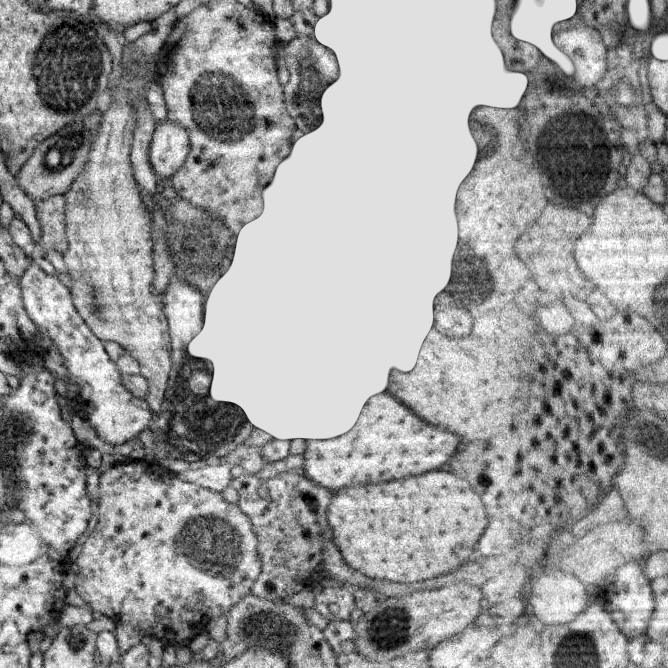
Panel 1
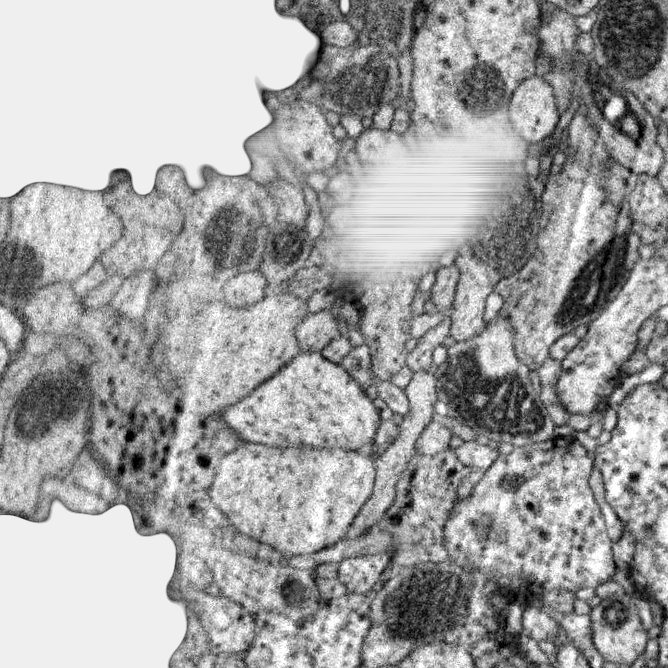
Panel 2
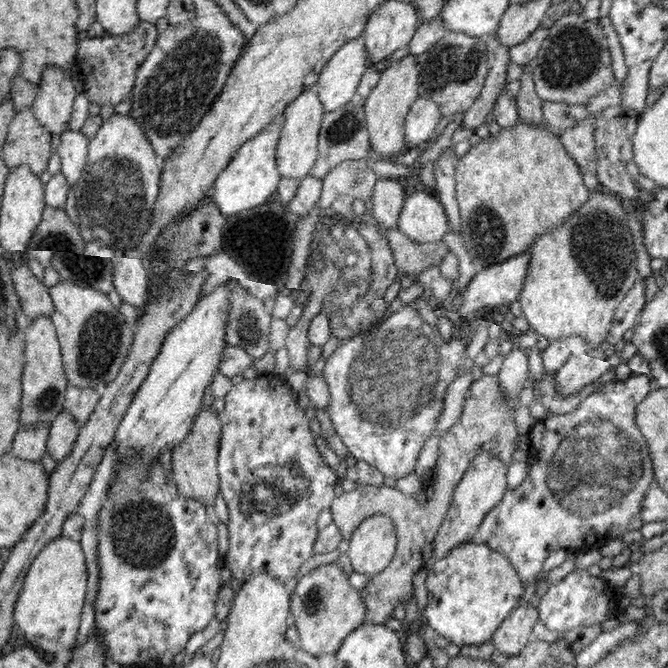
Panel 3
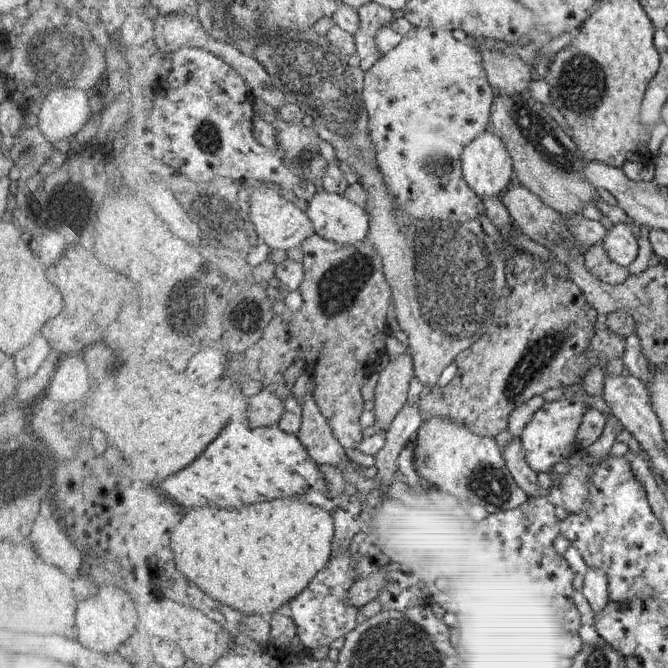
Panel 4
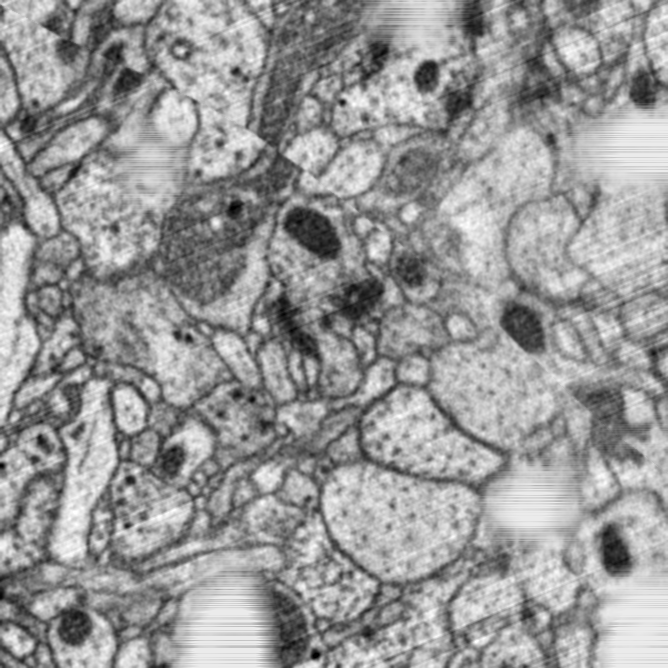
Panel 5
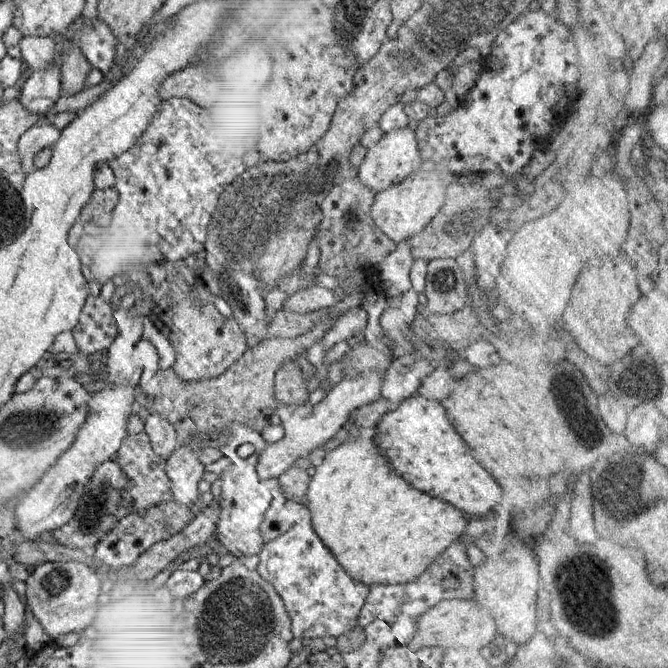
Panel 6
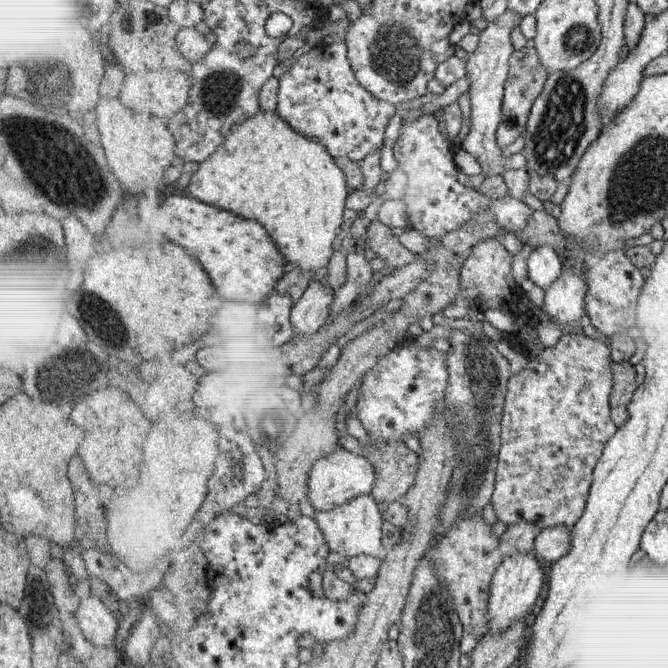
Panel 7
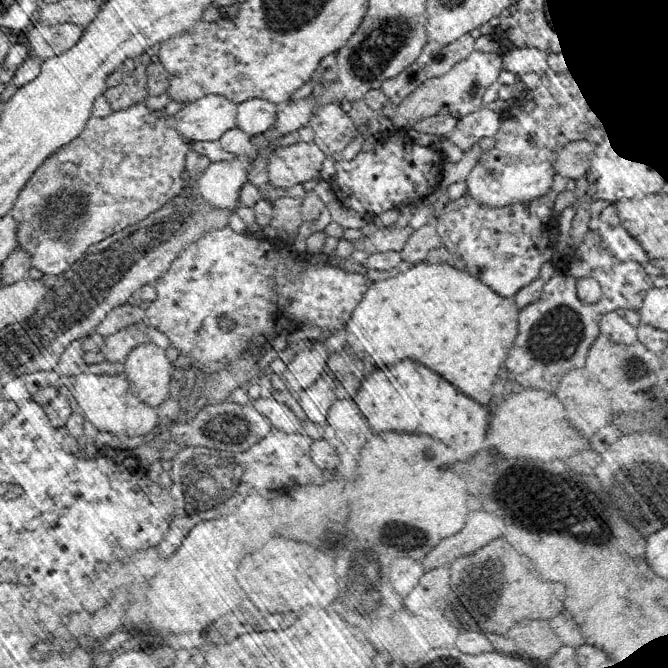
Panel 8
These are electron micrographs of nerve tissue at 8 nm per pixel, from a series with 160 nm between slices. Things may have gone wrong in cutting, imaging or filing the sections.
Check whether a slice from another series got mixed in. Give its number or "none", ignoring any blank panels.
3

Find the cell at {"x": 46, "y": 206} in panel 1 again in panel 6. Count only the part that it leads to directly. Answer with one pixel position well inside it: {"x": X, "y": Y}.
{"x": 98, "y": 210}

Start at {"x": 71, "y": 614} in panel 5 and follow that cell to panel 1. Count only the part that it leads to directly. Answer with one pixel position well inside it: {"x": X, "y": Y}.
{"x": 68, "y": 666}

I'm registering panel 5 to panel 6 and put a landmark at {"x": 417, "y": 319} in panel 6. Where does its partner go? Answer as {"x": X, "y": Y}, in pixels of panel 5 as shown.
{"x": 393, "y": 307}

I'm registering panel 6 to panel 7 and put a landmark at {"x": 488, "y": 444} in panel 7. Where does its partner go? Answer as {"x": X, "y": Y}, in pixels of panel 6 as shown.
{"x": 246, "y": 195}

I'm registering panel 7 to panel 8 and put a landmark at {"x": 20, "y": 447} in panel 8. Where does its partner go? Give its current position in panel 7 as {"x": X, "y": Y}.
{"x": 345, "y": 628}

